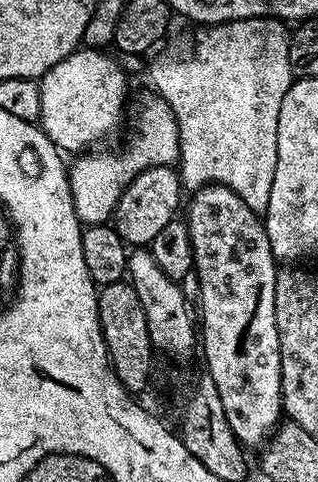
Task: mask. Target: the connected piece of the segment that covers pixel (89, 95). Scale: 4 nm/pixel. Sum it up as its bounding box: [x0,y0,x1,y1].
[40,49,128,153]

